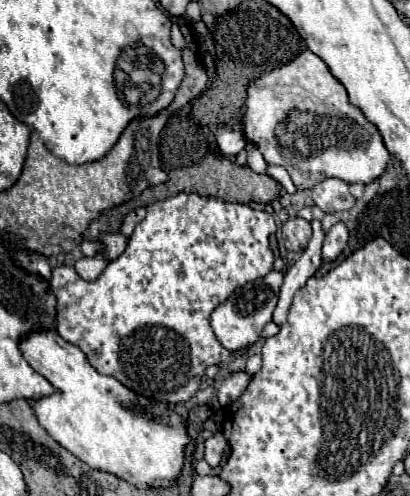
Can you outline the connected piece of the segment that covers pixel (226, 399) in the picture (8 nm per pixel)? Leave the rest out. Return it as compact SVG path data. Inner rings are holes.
M234 372L230 374L218 388L218 400L222 406L230 406L234 400L240 398L240 394L248 388L252 376L248 372Z

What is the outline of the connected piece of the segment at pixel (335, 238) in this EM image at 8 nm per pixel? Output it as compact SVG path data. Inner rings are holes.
M344 222L334 224L328 232L326 232L326 240L322 246L322 260L336 260L340 256L340 252L346 248L348 244L348 228Z

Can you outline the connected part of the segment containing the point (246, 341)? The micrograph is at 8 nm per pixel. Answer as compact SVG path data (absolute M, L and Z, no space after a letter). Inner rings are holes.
M272 270L264 278L252 280L246 286L234 290L234 294L212 312L212 328L224 348L228 348L230 352L238 352L238 350L250 348L260 340L262 328L268 322L272 322L272 310L276 308L276 298L282 286L282 278L284 278L282 272Z

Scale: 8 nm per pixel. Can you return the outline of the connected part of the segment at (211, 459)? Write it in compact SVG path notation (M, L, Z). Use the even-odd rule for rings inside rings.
M221 431L205 442L204 459L212 468L216 468L220 464L227 445L227 440Z

